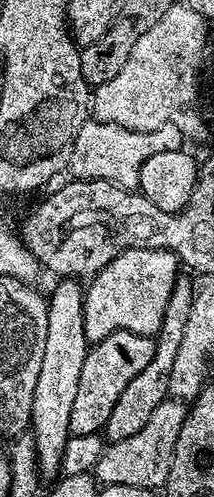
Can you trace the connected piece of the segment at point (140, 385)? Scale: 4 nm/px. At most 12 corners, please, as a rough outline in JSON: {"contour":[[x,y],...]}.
{"contour":[[179,279],[152,362],[124,386],[107,441],[137,434],[170,396],[169,378],[196,292]]}

